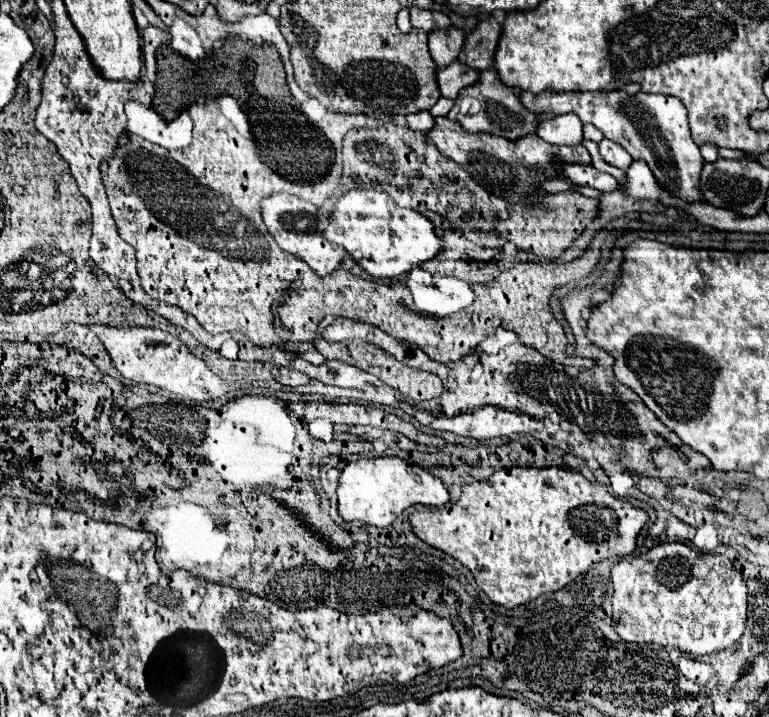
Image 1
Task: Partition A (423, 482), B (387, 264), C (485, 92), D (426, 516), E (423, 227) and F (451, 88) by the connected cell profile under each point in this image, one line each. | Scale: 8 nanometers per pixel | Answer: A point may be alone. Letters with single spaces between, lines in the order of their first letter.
A
B E
C
D
F

